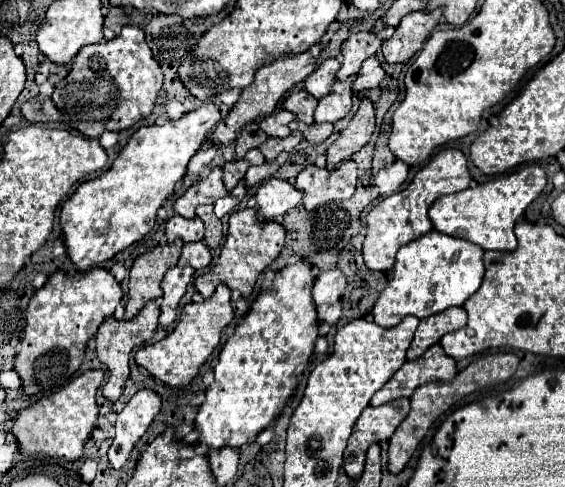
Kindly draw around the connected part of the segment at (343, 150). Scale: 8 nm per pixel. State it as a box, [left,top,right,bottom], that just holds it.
[326,97,374,171]

